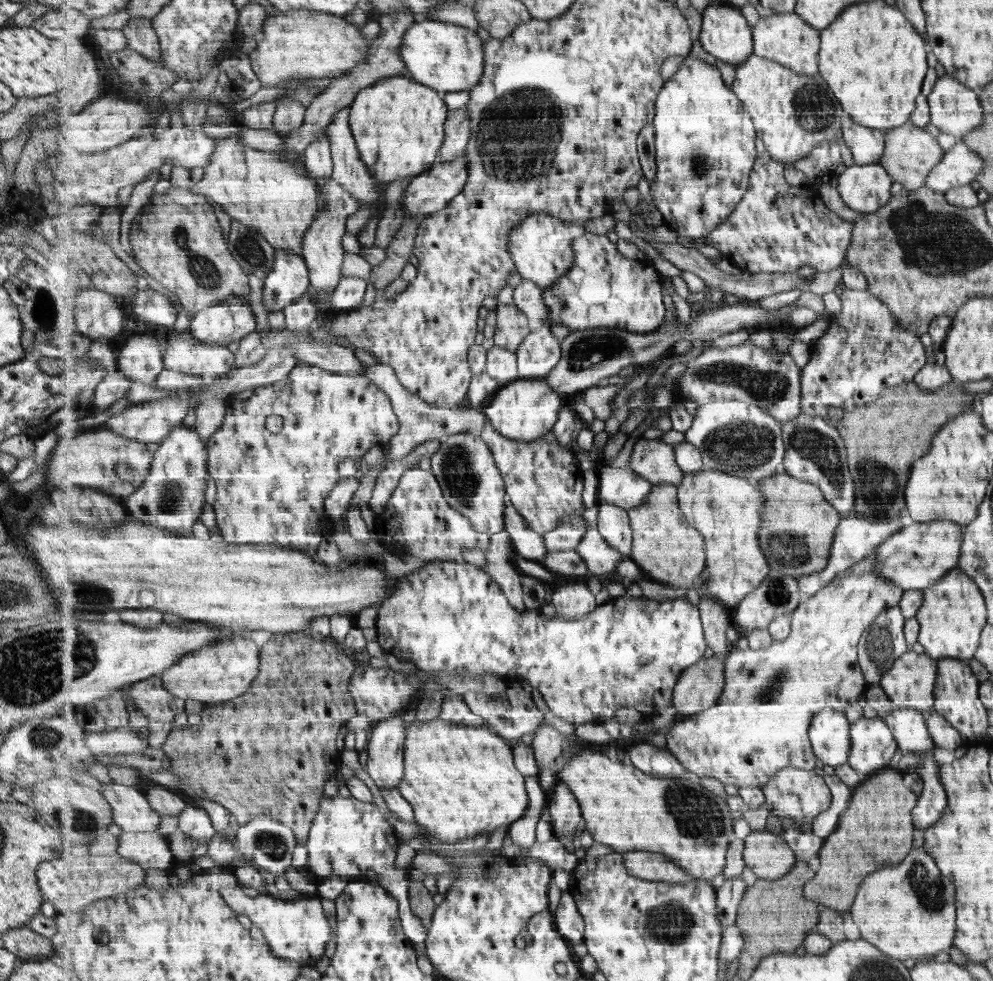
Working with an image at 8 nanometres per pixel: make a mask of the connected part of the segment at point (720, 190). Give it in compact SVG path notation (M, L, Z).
M689 55L659 92L653 127L656 177L650 184L650 191L654 203L671 231L692 241L707 238L728 220L750 188L751 173L759 155L755 150L758 131L753 118L746 112L738 94L723 82L721 72L715 65Z

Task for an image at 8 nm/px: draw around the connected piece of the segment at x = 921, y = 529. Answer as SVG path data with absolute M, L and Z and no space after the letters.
M949 519L927 522L913 522L903 527L897 534L891 535L878 550L878 575L893 581L905 592L926 589L938 578L953 569L960 559L963 526Z

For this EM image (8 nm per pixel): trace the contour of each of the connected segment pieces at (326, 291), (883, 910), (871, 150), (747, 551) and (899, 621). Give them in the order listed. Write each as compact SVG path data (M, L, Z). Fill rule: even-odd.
M333 177L317 182L317 189L322 190L324 206L319 209L311 230L305 234L305 246L303 246L303 257L305 257L308 270L310 271L310 283L312 291L325 299L331 299L342 281L341 271L345 262L346 253L343 250L343 236L347 234L347 220L353 212L360 209L360 200L355 198L348 190L343 188Z
M922 848L911 850L911 854L907 854L899 866L885 868L867 876L867 882L863 882L860 888L850 908L852 921L858 925L860 936L879 947L886 955L901 961L907 958L916 960L919 956L935 955L953 945L957 921L956 890L950 879L942 874L931 856Z
M849 115L843 119L842 129L847 146L859 163L870 165L875 163L875 155L883 156L886 147L885 131L867 128Z
M710 469L685 473L678 486L678 497L686 519L706 539L707 570L710 572L712 595L732 612L748 594L751 594L766 580L772 571L766 555L763 554L762 548L759 548L763 508L767 506L760 489L760 481L750 475L731 475Z
M900 606L883 611L858 646L858 661L870 686L879 685L883 672L908 653L903 626L905 615Z

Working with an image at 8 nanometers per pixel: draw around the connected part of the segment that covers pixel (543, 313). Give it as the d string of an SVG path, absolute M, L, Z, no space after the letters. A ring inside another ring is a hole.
M521 279L514 288L513 300L513 304L528 316L531 332L539 330L543 325L551 324L549 307L543 303L543 289L535 282Z

